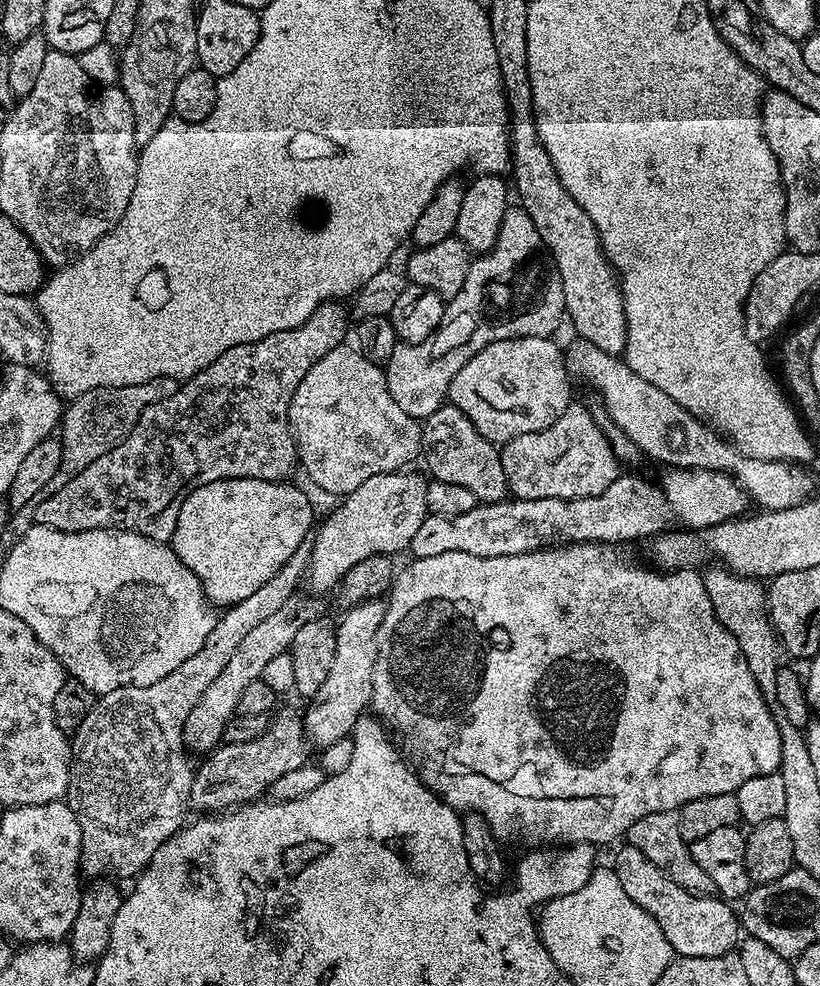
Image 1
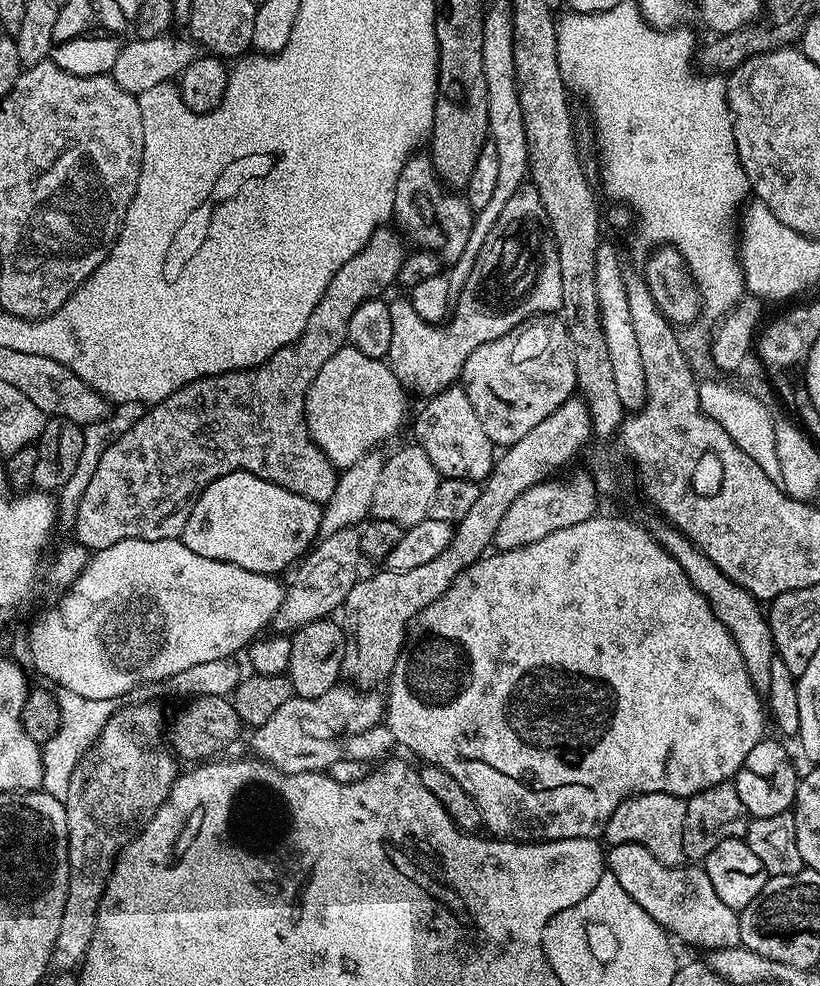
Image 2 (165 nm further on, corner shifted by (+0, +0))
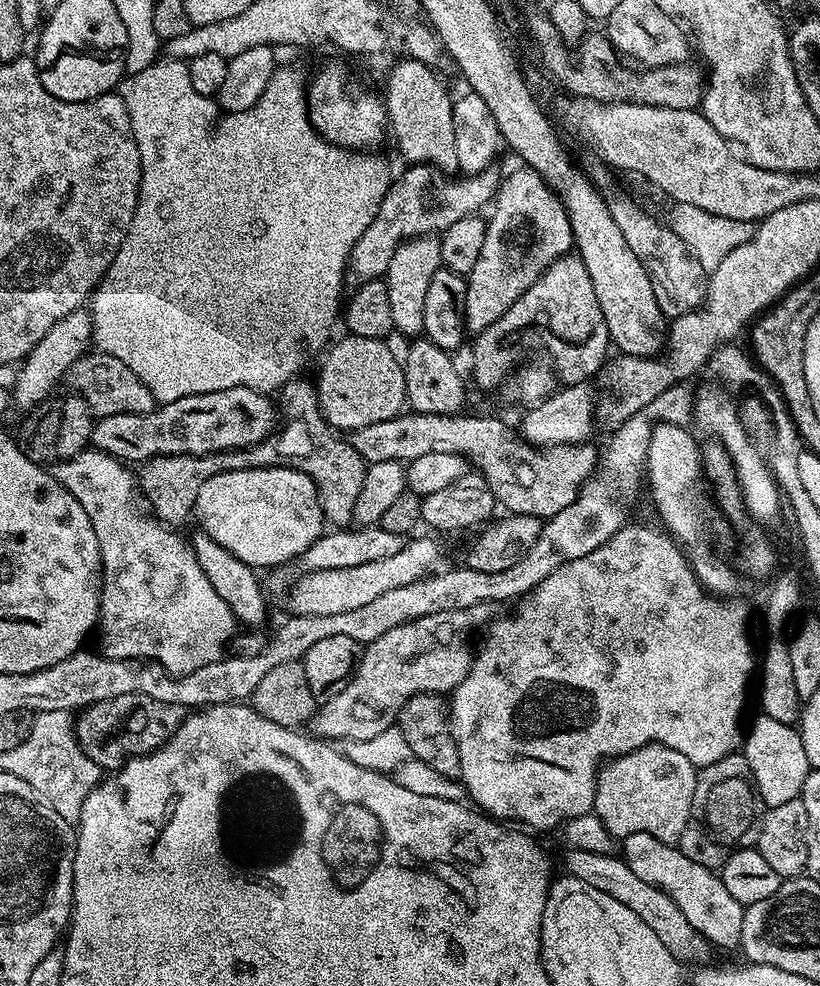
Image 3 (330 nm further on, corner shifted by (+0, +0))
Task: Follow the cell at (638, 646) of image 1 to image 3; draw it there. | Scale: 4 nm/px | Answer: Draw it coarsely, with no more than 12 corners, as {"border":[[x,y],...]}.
{"border":[[625,523],[487,625],[460,780],[525,829],[741,743],[740,598]]}

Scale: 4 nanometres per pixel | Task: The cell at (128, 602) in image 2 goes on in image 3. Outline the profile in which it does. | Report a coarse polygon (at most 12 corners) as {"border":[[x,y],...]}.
{"border":[[434,541],[362,566],[304,572],[298,616],[342,614],[435,569]]}

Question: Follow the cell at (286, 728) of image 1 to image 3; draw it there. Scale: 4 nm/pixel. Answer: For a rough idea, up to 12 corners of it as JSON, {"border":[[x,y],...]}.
{"border":[[493,605],[426,614],[361,651],[317,707],[325,742],[378,738],[419,692],[450,694]]}

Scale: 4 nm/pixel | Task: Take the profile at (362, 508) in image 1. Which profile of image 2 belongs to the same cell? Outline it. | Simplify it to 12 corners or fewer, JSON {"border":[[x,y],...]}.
{"border":[[419,444],[389,455],[371,515],[413,528],[441,475]]}

